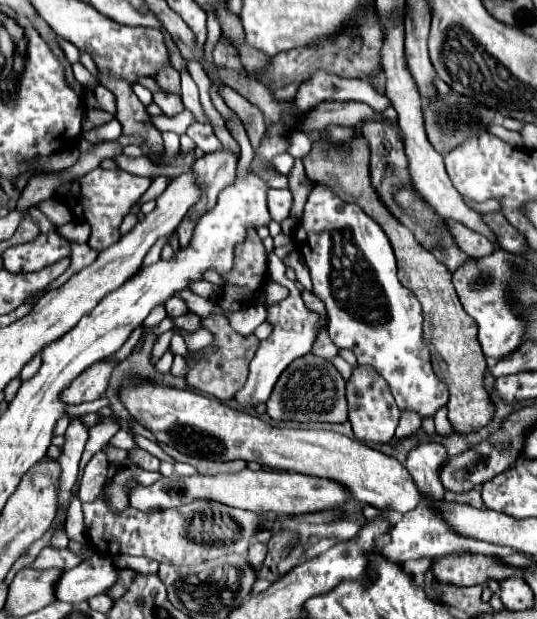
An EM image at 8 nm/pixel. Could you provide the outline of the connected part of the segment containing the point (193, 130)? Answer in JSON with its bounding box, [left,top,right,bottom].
[188,123,220,153]

